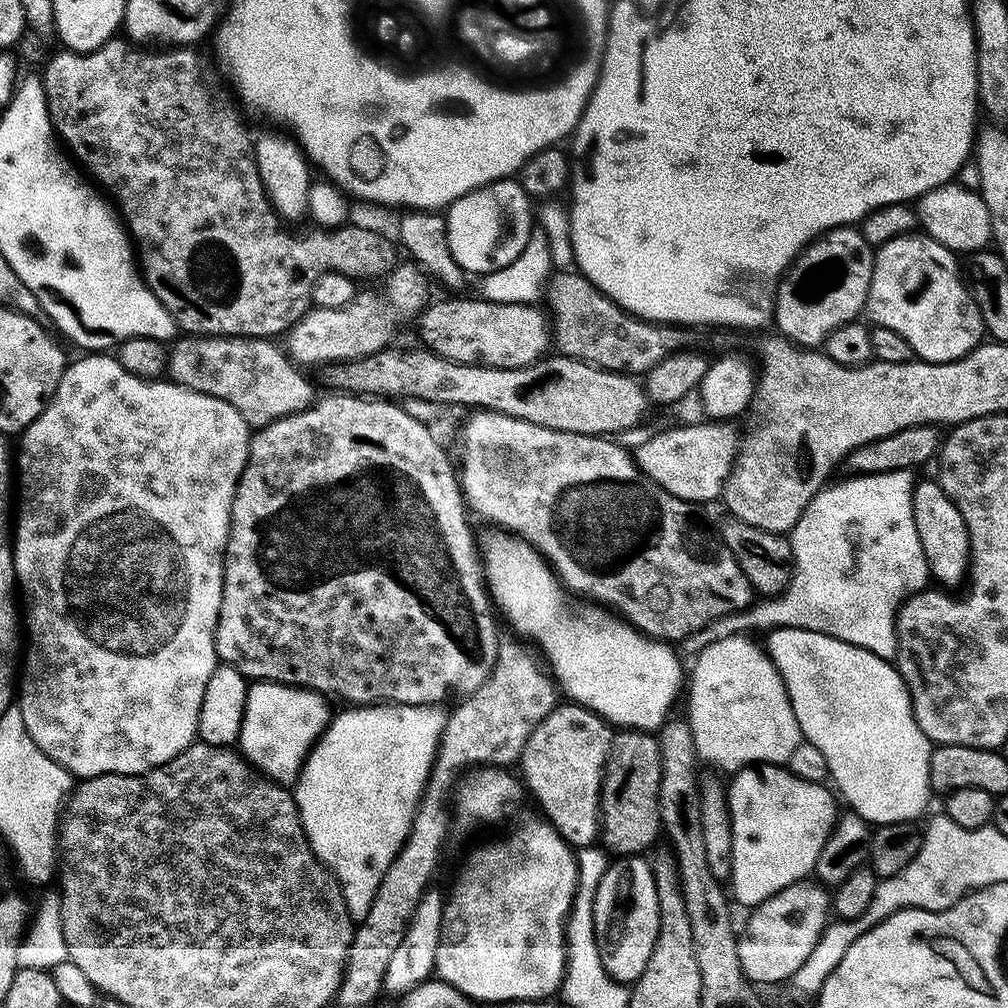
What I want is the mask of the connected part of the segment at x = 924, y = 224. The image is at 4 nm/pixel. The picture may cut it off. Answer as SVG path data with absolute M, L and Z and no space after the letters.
M949 182L917 199L915 210L921 231L957 254L983 251L993 239L991 218L979 191Z

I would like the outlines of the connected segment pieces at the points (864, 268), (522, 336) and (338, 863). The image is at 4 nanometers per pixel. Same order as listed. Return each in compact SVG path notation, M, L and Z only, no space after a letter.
M852 226L834 228L812 241L793 260L776 291L774 324L778 326L777 331L800 347L816 348L835 329L855 321L856 314L867 305L874 256L873 245L868 244L859 229Z
M483 298L434 300L419 313L420 336L428 343L425 345L444 360L453 360L459 364L481 364L487 368L521 368L536 363L549 351L547 348L548 344L550 348L550 320L545 309L535 303L503 304Z
M374 704L352 706L348 712L331 717L321 737L308 754L300 775L294 781L300 825L312 847L312 853L331 870L340 884L348 912L363 918L370 910L376 888L382 882L390 862L400 853L420 795L432 772L438 743L438 720L431 707L423 704Z

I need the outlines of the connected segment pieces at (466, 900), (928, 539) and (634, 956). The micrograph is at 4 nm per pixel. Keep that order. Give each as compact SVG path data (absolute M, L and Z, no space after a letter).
M543 818L532 820L521 828L516 828L504 844L484 844L468 856L468 861L460 868L456 881L452 884L452 893L447 893L444 901L444 917L441 920L440 941L438 942L435 975L454 986L473 1002L485 1000L488 1004L504 1004L514 1000L542 1000L551 997L564 982L566 971L566 921L572 908L572 899L576 897L576 852L554 831L551 824Z
M939 479L916 480L916 489L912 491L914 502L914 526L918 526L918 542L922 542L924 557L933 581L945 589L951 590L955 584L963 585L970 572L970 534L966 526L966 518L958 510L958 506L948 497Z
M623 857L609 865L595 892L594 918L603 968L620 983L635 983L646 968L659 928L654 878L645 857Z

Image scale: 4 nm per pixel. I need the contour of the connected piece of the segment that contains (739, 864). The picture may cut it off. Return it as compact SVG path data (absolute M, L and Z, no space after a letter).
M761 764L740 769L731 777L732 785L726 788L728 815L732 818L732 874L730 877L731 895L736 895L740 904L755 906L792 883L805 879L813 871L838 817L837 797L827 792L824 784L809 780L799 780L787 767L774 764Z

